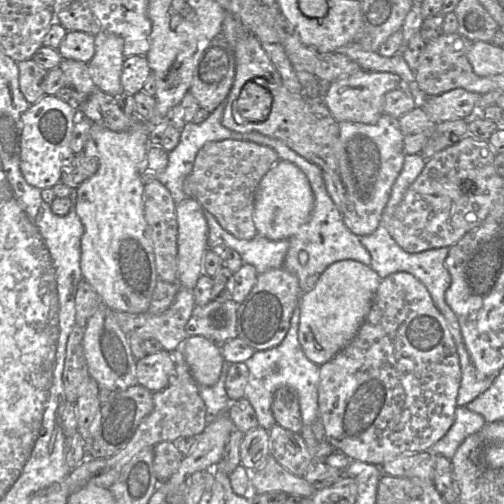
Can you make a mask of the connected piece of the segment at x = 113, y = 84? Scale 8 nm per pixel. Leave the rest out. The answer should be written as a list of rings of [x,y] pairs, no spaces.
[[[101,31],[96,35],[95,54],[87,64],[96,88],[114,96],[121,92],[123,47],[122,37]]]

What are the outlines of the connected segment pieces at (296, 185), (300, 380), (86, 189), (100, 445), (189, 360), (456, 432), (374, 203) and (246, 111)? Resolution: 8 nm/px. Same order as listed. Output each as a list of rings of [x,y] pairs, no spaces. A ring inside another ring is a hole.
[[[279,160],[261,179],[255,194],[253,221],[257,233],[269,240],[289,240],[308,220],[314,195],[307,176],[295,164]]]
[[[297,307],[290,321],[289,330],[283,341],[268,350],[257,350],[245,361],[249,369],[249,378],[245,389],[245,399],[253,407],[259,426],[269,431],[276,424],[271,410],[274,391],[280,386],[293,387],[298,396],[298,403],[303,421],[300,435],[314,460],[318,460],[318,441],[315,439],[311,425],[319,419],[318,408],[318,384],[320,378],[320,366],[310,361],[303,352],[298,340],[299,307]]]
[[[92,124],[84,152],[96,157],[98,169],[73,194],[74,208],[83,224],[81,271],[107,309],[147,312],[160,279],[144,216],[142,173],[149,149],[147,131],[112,131]]]
[[[135,385],[124,390],[100,391],[100,429],[87,449],[90,458],[110,457],[122,450],[134,435],[141,421],[153,410],[153,392]]]
[[[189,336],[181,345],[180,352],[196,383],[213,386],[218,381],[224,362],[219,347],[203,336]]]
[[[458,406],[453,425],[431,450],[434,454],[443,455],[450,460],[462,442],[468,436],[480,432],[486,424],[482,415],[469,410],[467,406]]]
[[[383,114],[377,121],[369,124],[339,122],[335,154],[348,198],[348,207],[343,212],[344,223],[358,237],[370,235],[381,222],[393,185],[404,165],[406,154],[399,121]]]
[[[247,82],[235,102],[240,118],[247,123],[256,123],[267,117],[271,109],[272,96],[258,84]]]

